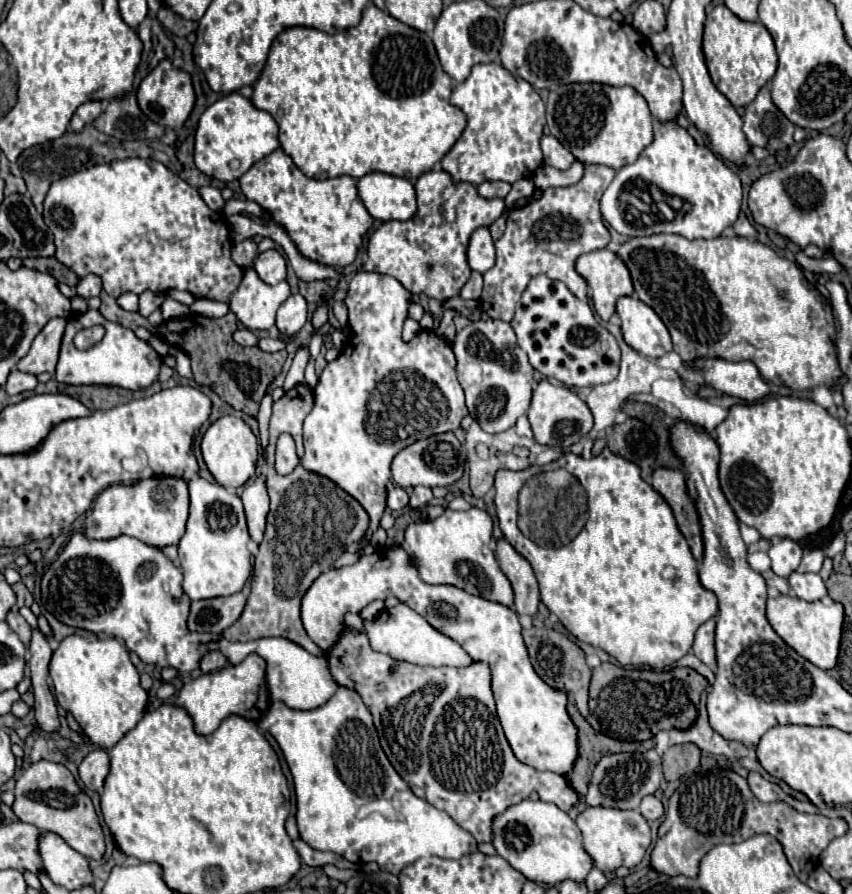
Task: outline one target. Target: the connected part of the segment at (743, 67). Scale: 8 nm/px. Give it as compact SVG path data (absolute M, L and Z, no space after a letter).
M715 6L707 14L703 54L709 76L717 90L735 106L747 106L755 100L757 92L775 76L777 52L771 34L761 22L743 22L727 6Z

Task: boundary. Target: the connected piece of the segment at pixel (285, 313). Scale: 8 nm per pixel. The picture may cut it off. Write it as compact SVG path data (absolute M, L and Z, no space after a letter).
M293 294L289 296L281 308L277 310L277 328L283 336L293 336L295 332L299 332L305 322L307 322L307 302L301 294Z

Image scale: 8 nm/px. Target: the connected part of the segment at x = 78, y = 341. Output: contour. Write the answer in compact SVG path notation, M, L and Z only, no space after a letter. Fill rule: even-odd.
M101 325L85 328L85 330L81 330L81 332L75 336L75 346L77 346L79 350L87 350L87 348L95 346L95 344L103 338L104 334L105 330Z

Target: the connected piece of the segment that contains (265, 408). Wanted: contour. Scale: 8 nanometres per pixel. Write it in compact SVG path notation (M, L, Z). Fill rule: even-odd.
M267 394L267 396L263 398L261 408L259 408L259 414L257 414L257 418L259 418L259 426L261 426L261 446L263 446L263 450L267 448L267 440L269 440L267 424L269 424L269 416L271 416L271 406L273 406L273 400L271 400L271 396Z

